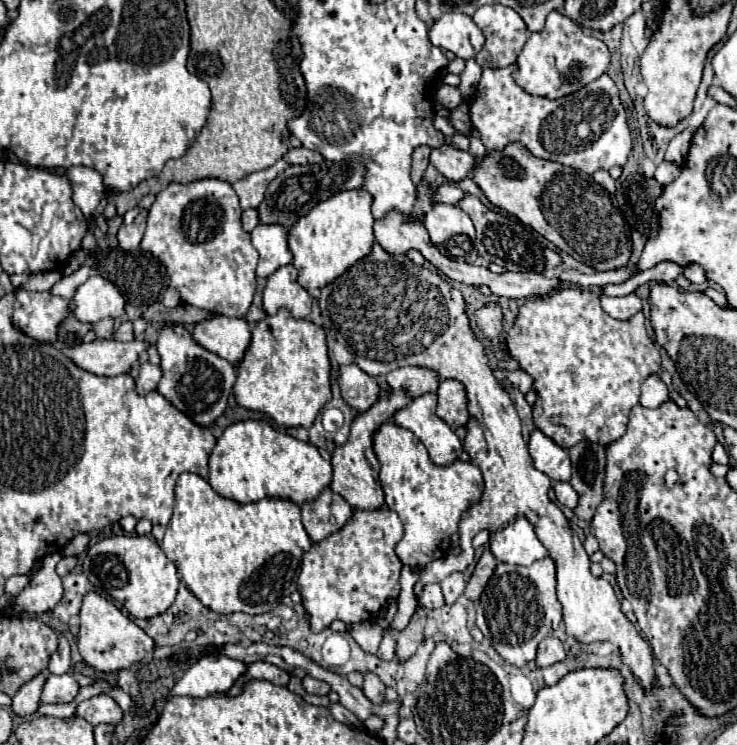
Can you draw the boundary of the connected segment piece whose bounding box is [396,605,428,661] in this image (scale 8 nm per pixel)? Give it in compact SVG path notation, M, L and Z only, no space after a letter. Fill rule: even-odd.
M418 605L416 611L414 611L414 615L412 615L412 619L410 619L410 623L408 623L408 627L396 635L396 641L398 641L396 651L398 651L398 659L400 659L400 661L406 661L406 659L410 659L410 657L416 653L418 645L420 645L422 639L424 639L426 619L428 619L426 609L422 609L422 607Z

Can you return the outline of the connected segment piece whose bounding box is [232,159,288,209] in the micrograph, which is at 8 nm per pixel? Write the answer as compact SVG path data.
M280 159L272 167L250 173L250 175L242 177L240 181L236 181L232 187L234 187L236 195L240 197L240 207L242 209L258 207L262 203L262 199L264 199L264 191L270 185L270 181L276 179L286 167L288 167L288 163L284 159Z

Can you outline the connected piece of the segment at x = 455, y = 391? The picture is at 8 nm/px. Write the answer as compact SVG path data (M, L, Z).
M446 379L438 387L438 409L436 415L446 421L452 429L464 427L470 419L466 405L466 389L460 381Z

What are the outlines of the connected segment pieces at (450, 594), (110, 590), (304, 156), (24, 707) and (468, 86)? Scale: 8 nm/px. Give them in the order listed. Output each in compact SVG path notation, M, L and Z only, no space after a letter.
M450 573L442 583L442 593L446 599L446 605L452 605L466 589L466 581L464 581L464 573Z
M118 535L94 543L86 551L82 569L92 585L96 577L96 591L104 591L138 619L150 619L164 613L174 603L180 583L176 577L176 565L164 555L152 537L144 535Z
M300 147L300 149L290 149L284 159L286 159L290 165L310 165L310 163L322 163L322 161L324 161L324 157L322 157L320 153L314 153L314 151L304 149L304 147Z
M40 673L32 681L28 681L26 685L22 685L18 689L18 693L12 697L12 711L14 711L14 715L30 717L30 715L34 715L38 711L40 693L42 693L44 681L46 681L46 675Z
M474 59L466 61L466 69L464 69L464 73L460 75L462 83L460 83L460 87L458 87L458 89L462 91L462 95L464 95L464 99L468 99L468 97L474 95L474 89L476 89L476 85L478 85L478 81L480 81L480 75L482 75L482 67L480 67Z

